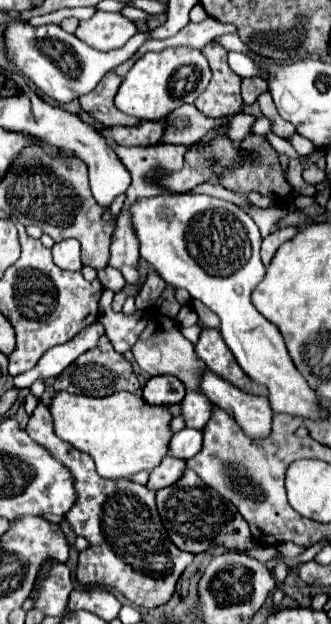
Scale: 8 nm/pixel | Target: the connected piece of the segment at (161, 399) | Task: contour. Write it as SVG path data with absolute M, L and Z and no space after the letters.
M154 376L144 386L144 400L150 406L178 404L184 394L184 384L174 376Z

